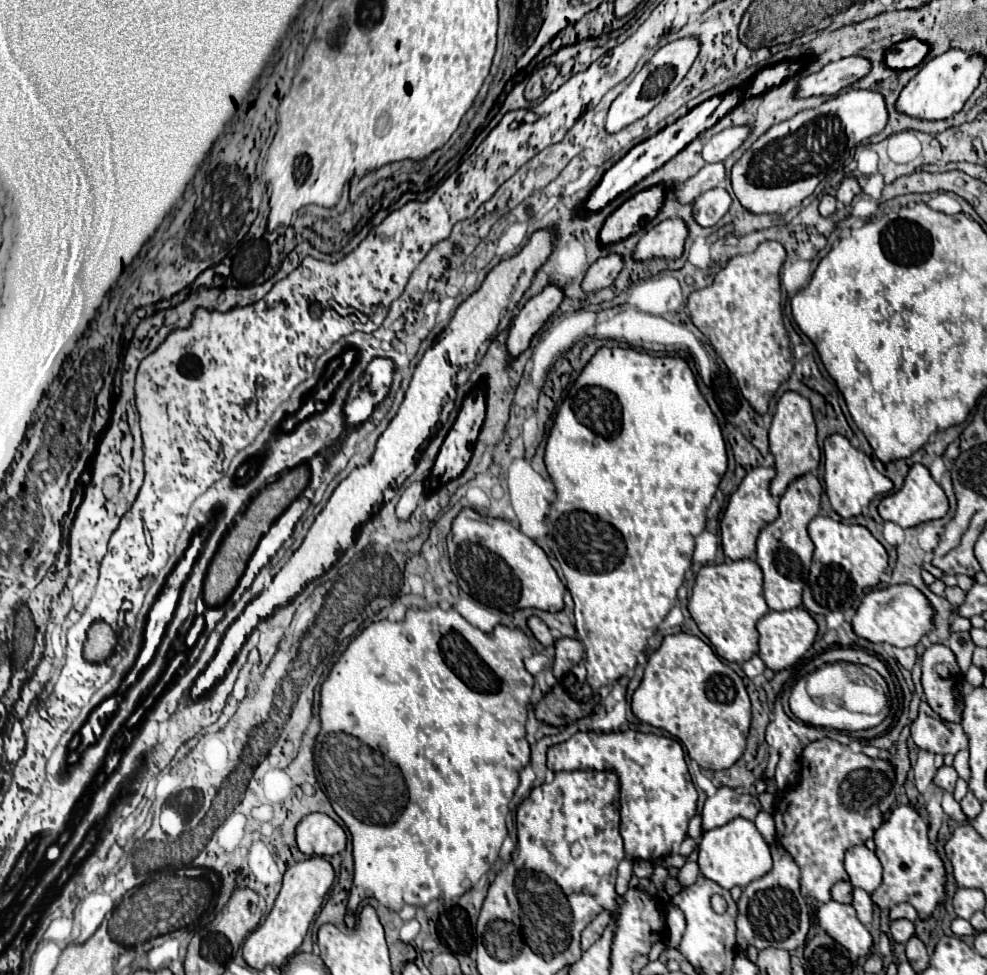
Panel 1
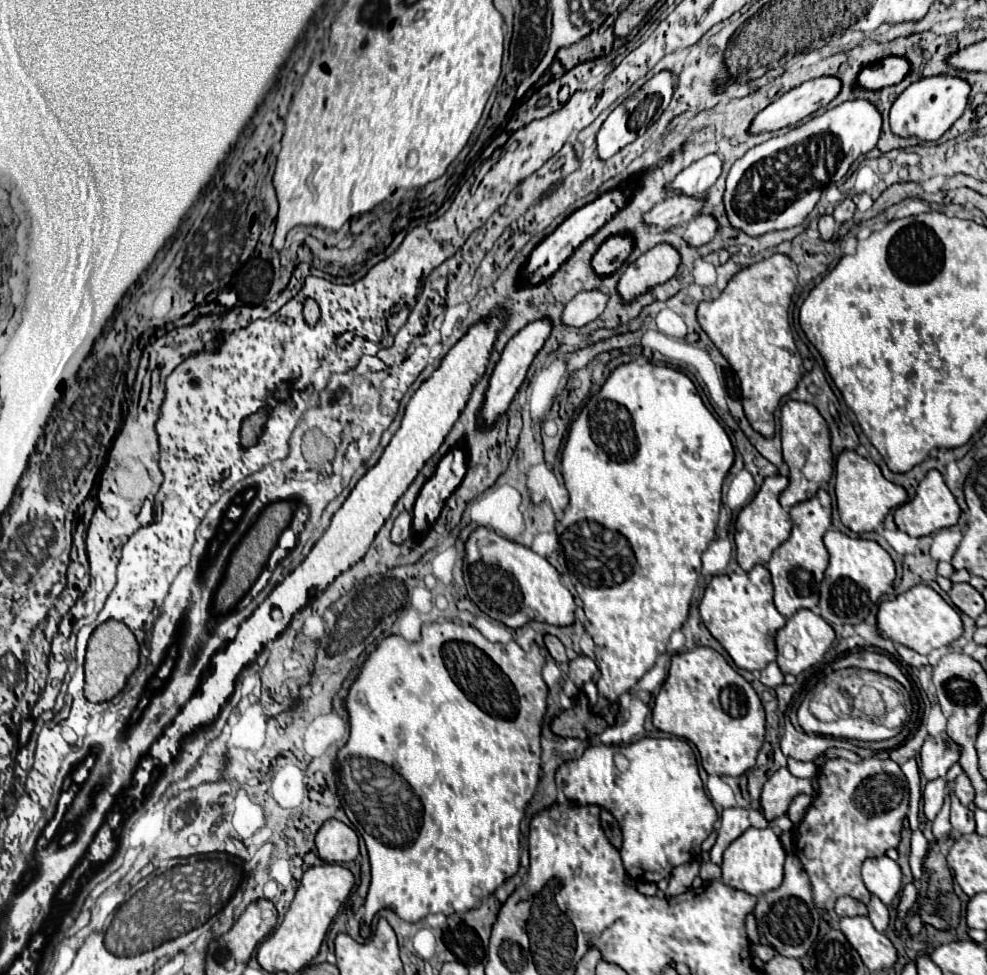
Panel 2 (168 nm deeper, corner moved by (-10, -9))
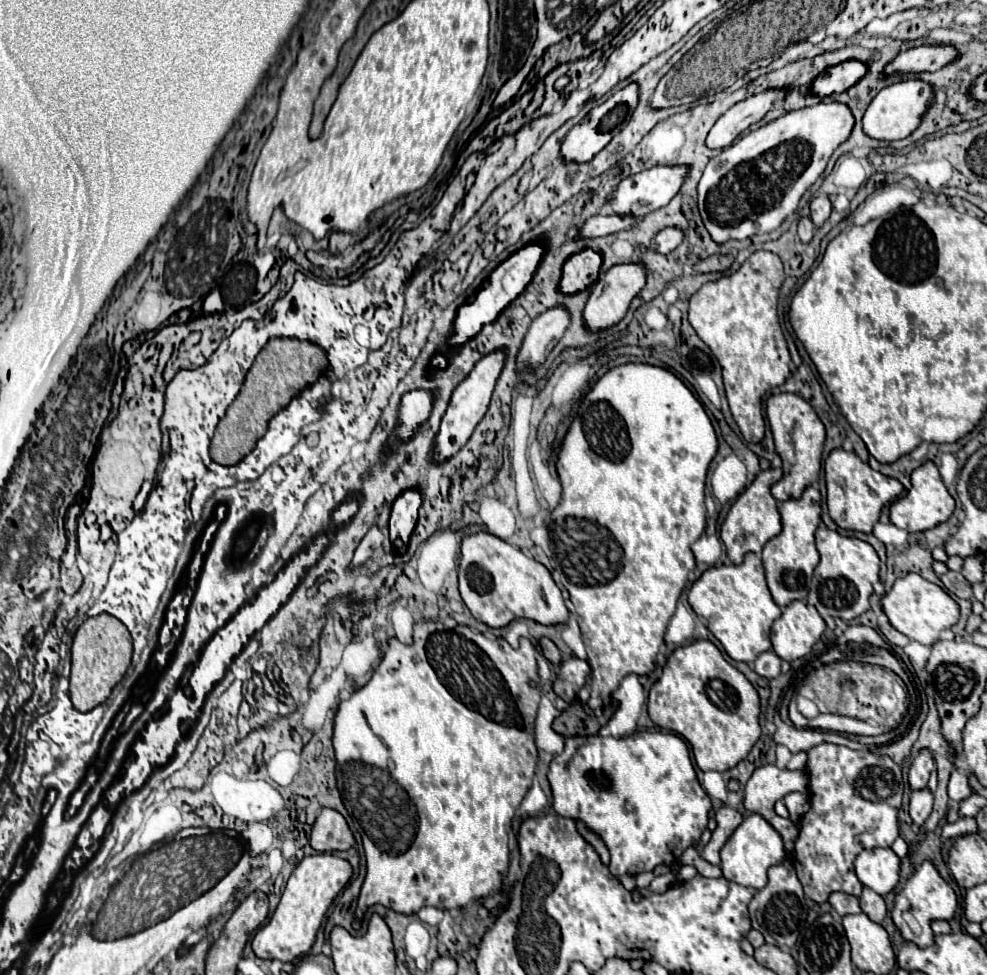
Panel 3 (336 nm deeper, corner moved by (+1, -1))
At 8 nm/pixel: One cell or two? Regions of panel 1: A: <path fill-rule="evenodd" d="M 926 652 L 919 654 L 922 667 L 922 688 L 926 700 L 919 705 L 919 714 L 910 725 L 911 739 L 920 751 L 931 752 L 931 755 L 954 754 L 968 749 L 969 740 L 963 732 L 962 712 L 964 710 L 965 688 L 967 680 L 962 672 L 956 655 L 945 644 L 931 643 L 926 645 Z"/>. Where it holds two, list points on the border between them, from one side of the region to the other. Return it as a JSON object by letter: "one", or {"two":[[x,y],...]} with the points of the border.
{"A":{"two":[[924,701],[946,722],[960,723]]}}

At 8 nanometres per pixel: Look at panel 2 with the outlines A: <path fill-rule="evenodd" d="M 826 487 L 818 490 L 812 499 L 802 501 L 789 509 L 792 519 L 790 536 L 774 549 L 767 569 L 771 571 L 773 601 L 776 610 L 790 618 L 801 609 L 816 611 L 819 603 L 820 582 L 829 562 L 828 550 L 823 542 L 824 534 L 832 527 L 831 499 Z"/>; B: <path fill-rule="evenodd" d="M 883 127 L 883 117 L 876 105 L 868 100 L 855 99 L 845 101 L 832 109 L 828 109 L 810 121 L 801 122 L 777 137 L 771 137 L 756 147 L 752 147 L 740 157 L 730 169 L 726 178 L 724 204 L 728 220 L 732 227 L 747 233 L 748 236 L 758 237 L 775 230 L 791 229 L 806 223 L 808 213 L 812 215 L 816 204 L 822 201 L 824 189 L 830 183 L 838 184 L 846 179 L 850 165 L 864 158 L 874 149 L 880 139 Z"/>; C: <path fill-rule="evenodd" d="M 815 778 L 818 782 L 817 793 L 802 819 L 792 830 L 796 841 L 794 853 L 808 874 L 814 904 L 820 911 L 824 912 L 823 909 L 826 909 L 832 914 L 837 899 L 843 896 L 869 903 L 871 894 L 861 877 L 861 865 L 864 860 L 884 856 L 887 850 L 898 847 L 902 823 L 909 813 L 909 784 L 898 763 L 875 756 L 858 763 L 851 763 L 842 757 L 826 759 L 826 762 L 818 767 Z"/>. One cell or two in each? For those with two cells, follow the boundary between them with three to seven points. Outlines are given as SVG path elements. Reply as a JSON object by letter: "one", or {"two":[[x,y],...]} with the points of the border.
{"A":"one","B":"one","C":"one"}

